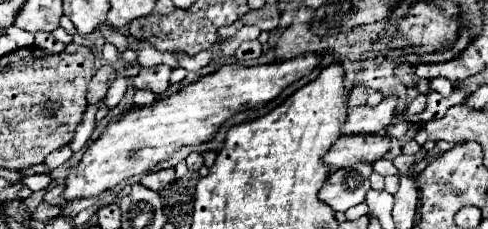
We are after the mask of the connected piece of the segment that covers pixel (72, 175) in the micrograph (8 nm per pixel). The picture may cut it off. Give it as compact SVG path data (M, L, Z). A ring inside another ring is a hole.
M307 52L297 58L275 60L273 64L265 66L227 64L219 72L183 86L169 98L157 100L157 104L131 108L119 120L111 120L101 138L87 148L83 160L69 170L63 196L69 202L75 198L97 196L135 174L151 172L159 162L169 160L183 146L209 142L217 134L219 126L233 114L263 108L267 102L273 102L287 86L313 72L313 68L319 66L323 54L325 52Z

